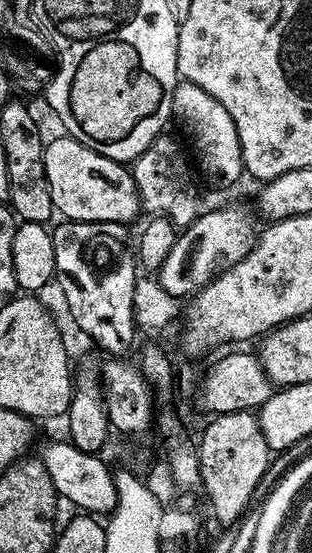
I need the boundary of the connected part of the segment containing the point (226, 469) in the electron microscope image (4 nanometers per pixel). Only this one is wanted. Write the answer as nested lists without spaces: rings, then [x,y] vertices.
[[[235,411],[225,415],[217,415],[209,418],[208,428],[198,435],[198,446],[200,454],[200,483],[208,494],[208,503],[216,514],[220,523],[232,523],[248,507],[252,494],[260,487],[264,474],[268,475],[270,465],[264,460],[265,452],[263,444],[267,441],[262,437],[259,418],[251,411]]]

